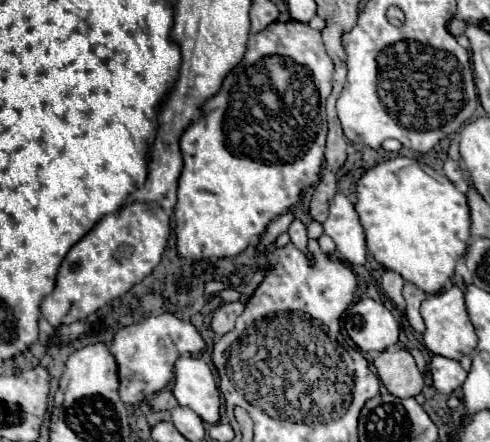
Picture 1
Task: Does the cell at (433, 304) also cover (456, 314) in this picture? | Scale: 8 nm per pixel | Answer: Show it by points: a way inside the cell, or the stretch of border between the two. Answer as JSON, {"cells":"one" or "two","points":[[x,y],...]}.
{"cells":"one","points":[[444,312]]}

